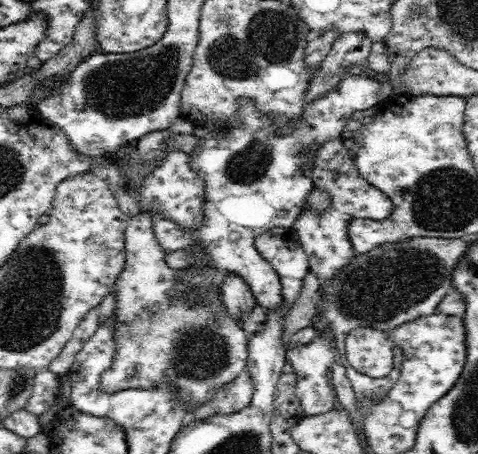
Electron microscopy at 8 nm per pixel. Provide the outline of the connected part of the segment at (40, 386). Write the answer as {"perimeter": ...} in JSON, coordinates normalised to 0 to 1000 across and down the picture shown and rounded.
{"perimeter":[[[82,815],[69,837],[69,868],[50,894],[61,907],[84,914],[115,888],[126,855],[126,826],[107,815]]]}

